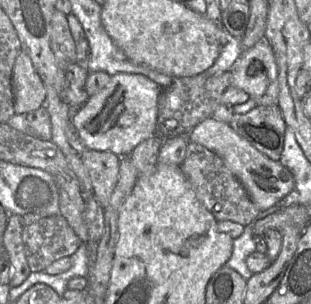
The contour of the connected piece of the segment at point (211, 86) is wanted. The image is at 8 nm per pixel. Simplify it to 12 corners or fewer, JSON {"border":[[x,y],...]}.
{"border":[[231,38],[202,74],[174,79],[159,96],[158,133],[185,136],[219,105],[250,96],[232,84],[243,54]]}

